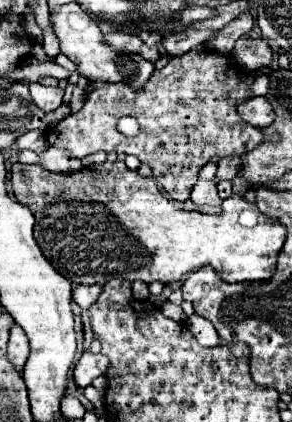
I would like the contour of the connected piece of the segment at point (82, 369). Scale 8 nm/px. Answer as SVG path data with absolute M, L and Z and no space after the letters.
M83 352L81 360L77 362L75 370L73 370L73 378L77 382L79 388L85 388L89 386L97 376L105 376L107 372L107 358L103 354L93 354L93 352Z

